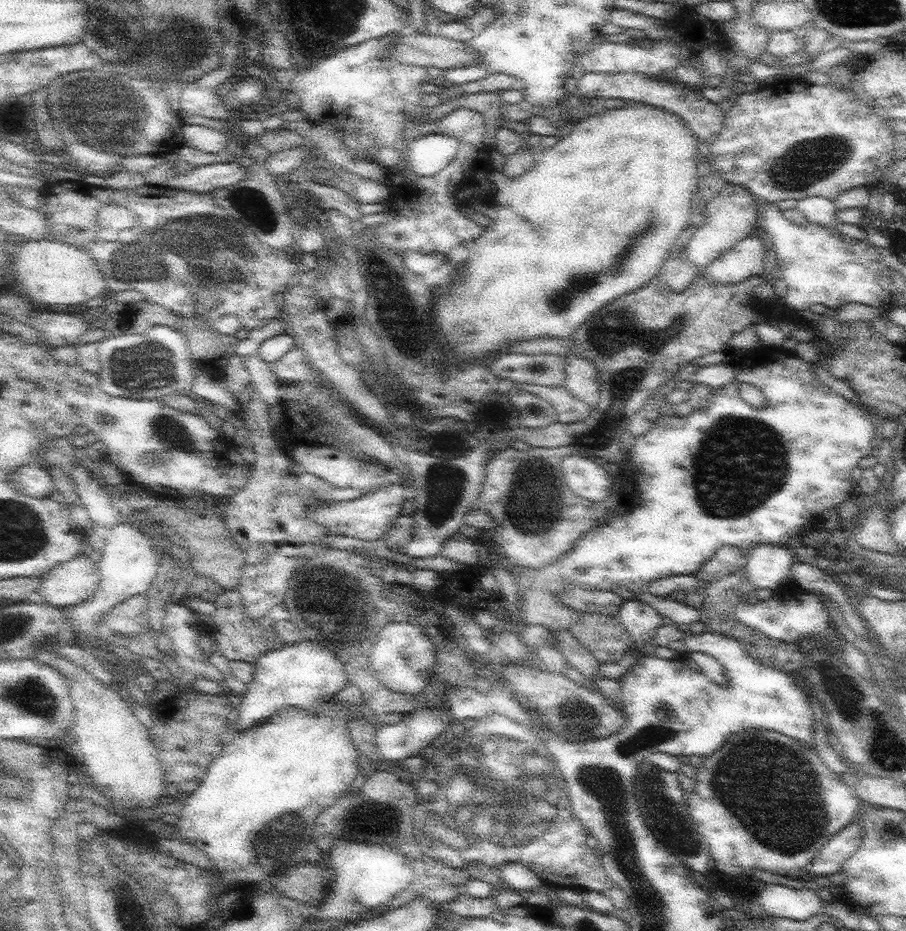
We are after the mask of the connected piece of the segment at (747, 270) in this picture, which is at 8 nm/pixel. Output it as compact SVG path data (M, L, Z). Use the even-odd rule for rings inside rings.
M757 231L746 236L744 240L740 240L722 256L718 256L702 271L704 271L704 276L720 284L740 282L754 276L773 282L777 274L764 268L766 252L766 246L760 238L760 231Z

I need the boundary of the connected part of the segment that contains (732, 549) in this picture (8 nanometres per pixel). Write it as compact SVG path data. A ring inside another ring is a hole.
M724 545L719 548L712 556L710 561L704 564L693 576L704 579L707 585L728 576L728 574L736 573L738 570L747 566L748 558L742 553L742 549L738 546Z

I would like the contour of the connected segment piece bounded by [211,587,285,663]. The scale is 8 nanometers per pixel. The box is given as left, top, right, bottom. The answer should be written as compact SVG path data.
M234 587L232 590L225 589L222 594L218 594L214 604L216 610L211 618L216 630L216 640L220 640L220 644L214 644L213 649L220 650L229 661L255 663L264 654L285 646L282 638L276 632L276 622L270 617L270 614L266 614L264 618L260 618L256 622L246 614L246 606L244 606L239 587Z

